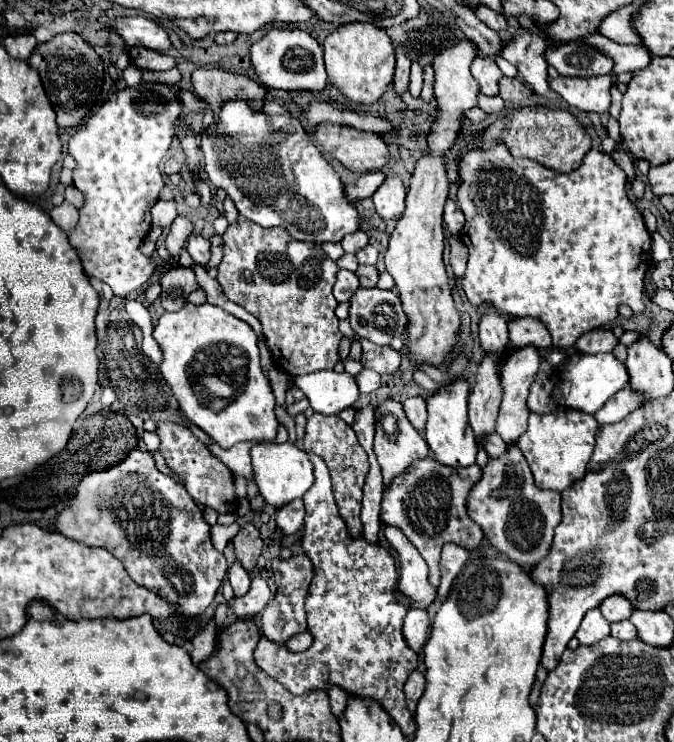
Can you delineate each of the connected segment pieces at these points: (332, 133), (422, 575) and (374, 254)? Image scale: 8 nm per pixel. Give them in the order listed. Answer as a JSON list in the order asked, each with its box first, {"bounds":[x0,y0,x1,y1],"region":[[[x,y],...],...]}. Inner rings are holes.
[{"bounds":[314,123,388,173],"region":[[[318,123],[314,129],[318,143],[352,173],[378,171],[388,163],[384,139],[372,131],[358,131],[348,125]]]},{"bounds":[384,527,436,609],"region":[[[384,527],[384,537],[390,547],[396,549],[400,559],[400,581],[398,587],[404,597],[412,599],[414,609],[428,609],[436,601],[436,589],[428,583],[428,565],[418,555],[414,545],[408,543],[404,533],[394,527]]]},{"bounds":[356,245,378,265],"region":[[[366,245],[362,251],[358,251],[356,253],[356,257],[358,257],[358,261],[360,263],[366,263],[366,265],[376,265],[378,263],[378,249],[374,249],[372,245]]]}]

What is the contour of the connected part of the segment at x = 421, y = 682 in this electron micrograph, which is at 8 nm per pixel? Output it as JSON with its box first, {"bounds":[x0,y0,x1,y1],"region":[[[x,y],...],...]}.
{"bounds":[404,671,426,715],"region":[[[414,671],[412,677],[408,677],[408,681],[406,681],[406,685],[404,685],[406,705],[408,705],[408,711],[410,711],[412,715],[416,713],[418,699],[420,699],[422,693],[424,693],[424,685],[426,685],[426,679],[424,679],[424,673],[420,673],[420,671]]]}

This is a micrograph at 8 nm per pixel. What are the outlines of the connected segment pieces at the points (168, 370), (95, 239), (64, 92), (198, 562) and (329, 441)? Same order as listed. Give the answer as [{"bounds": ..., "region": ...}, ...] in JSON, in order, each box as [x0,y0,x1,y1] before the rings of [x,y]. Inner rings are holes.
[{"bounds":[152,303,278,449],"region":[[[186,303],[176,313],[164,313],[158,319],[152,337],[162,349],[160,375],[172,389],[172,395],[176,397],[188,421],[192,421],[204,433],[208,433],[212,441],[216,441],[222,449],[230,449],[240,441],[274,441],[278,429],[278,421],[274,415],[276,401],[270,389],[270,381],[260,367],[256,333],[248,323],[210,303],[204,305]]]},{"bounds":[68,81,184,297],"region":[[[146,81],[136,87],[118,89],[68,141],[68,153],[76,161],[76,169],[72,171],[74,185],[84,195],[84,205],[78,211],[80,221],[72,231],[68,231],[68,239],[78,249],[86,275],[108,283],[118,297],[126,297],[132,291],[142,289],[158,267],[158,263],[144,255],[140,247],[150,231],[150,207],[158,201],[158,193],[164,187],[160,159],[176,139],[176,125],[182,121],[184,107],[178,101],[178,93],[178,87]]]},{"bounds":[28,33,104,127],"region":[[[60,33],[54,35],[50,41],[40,43],[36,47],[36,53],[28,59],[28,63],[38,69],[46,95],[58,115],[58,127],[76,127],[86,117],[92,115],[92,107],[102,91],[102,75],[104,65],[98,53],[92,49],[88,41],[84,41],[76,33]]]},{"bounds":[56,449,226,629],"region":[[[132,449],[132,453],[128,453],[120,463],[104,471],[88,473],[78,485],[78,497],[72,499],[70,505],[58,515],[56,527],[62,535],[74,541],[84,541],[90,547],[102,547],[116,555],[138,585],[156,591],[162,599],[168,599],[168,603],[178,607],[180,629],[186,627],[188,619],[204,613],[226,577],[226,559],[212,547],[210,525],[204,521],[200,507],[184,487],[156,469],[150,453],[140,449]]]},{"bounds":[302,413,368,537],"region":[[[314,413],[308,423],[306,423],[306,435],[302,439],[302,451],[314,453],[324,459],[328,465],[330,477],[332,477],[332,489],[334,489],[334,499],[340,509],[340,517],[348,523],[348,531],[352,537],[362,535],[362,523],[360,523],[360,501],[362,501],[362,485],[368,473],[368,455],[360,447],[356,433],[352,431],[350,425],[346,425],[340,417],[324,417]]]}]

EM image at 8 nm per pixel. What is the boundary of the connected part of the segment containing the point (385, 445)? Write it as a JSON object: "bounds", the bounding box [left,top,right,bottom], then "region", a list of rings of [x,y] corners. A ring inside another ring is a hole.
{"bounds":[374,399,428,485],"region":[[[386,399],[382,401],[376,409],[374,409],[374,417],[376,417],[376,437],[374,437],[374,453],[378,457],[378,463],[382,467],[382,475],[384,475],[384,485],[388,485],[398,473],[402,473],[412,461],[428,457],[428,443],[424,441],[424,437],[410,425],[410,421],[406,419],[406,413],[402,409],[402,403],[394,401],[394,399]]]}

